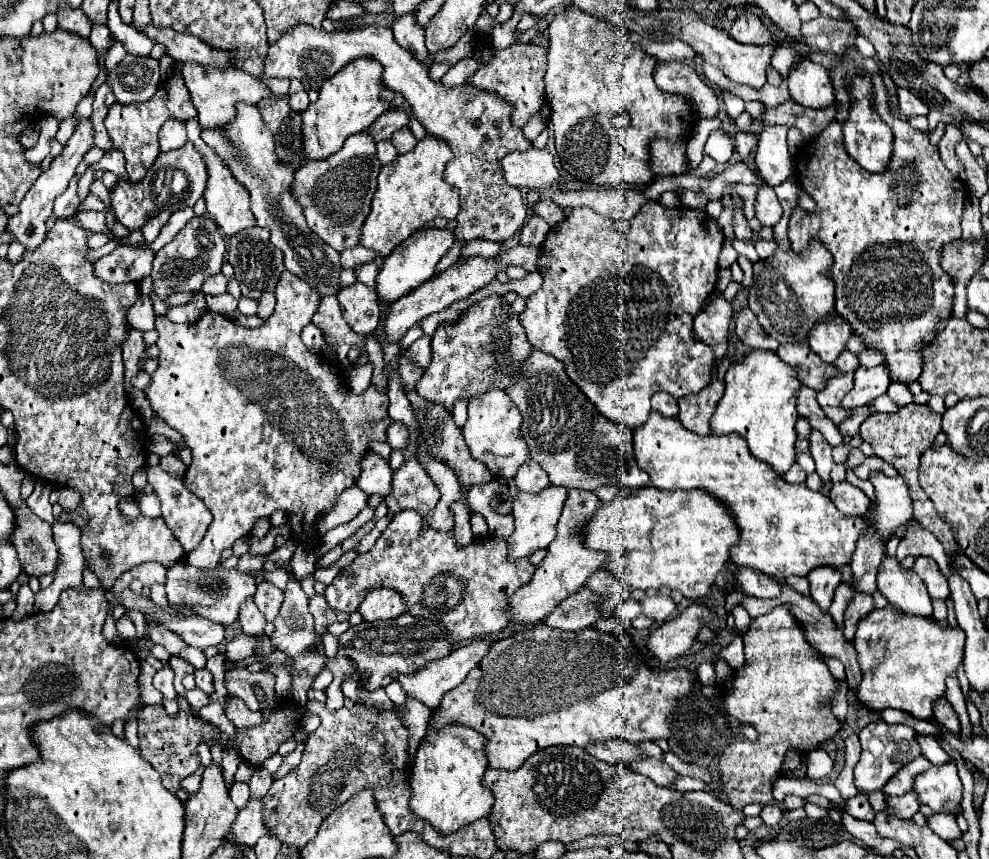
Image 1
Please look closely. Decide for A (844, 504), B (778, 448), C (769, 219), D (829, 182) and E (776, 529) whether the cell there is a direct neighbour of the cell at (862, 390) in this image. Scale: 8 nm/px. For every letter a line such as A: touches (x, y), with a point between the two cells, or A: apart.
A: apart
B: apart
C: apart
D: touches (888, 370)
E: apart

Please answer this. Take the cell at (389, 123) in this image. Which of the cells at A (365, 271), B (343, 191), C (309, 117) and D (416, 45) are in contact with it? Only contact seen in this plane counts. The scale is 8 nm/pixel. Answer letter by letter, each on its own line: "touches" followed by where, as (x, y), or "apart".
A: apart
B: touches (371, 136)
C: touches (377, 118)
D: apart

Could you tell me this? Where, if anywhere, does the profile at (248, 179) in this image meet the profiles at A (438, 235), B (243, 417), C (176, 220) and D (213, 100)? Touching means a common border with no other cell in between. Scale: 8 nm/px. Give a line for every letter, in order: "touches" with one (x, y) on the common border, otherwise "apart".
A: apart
B: touches (303, 281)
C: apart
D: touches (234, 117)

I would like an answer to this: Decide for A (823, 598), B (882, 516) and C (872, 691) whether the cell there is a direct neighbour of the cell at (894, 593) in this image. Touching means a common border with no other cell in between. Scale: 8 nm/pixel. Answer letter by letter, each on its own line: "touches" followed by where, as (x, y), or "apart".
A: apart
B: touches (877, 570)
C: touches (909, 614)

